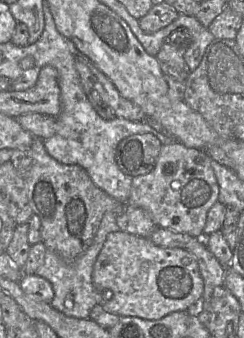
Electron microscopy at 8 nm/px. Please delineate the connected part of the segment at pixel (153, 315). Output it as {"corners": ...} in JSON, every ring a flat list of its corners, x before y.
{"corners":[[124,231,108,234,92,273,95,288,110,292,102,307,120,317,158,320,178,311,192,311,202,300,204,281,196,257,186,249,155,245,149,238]]}

